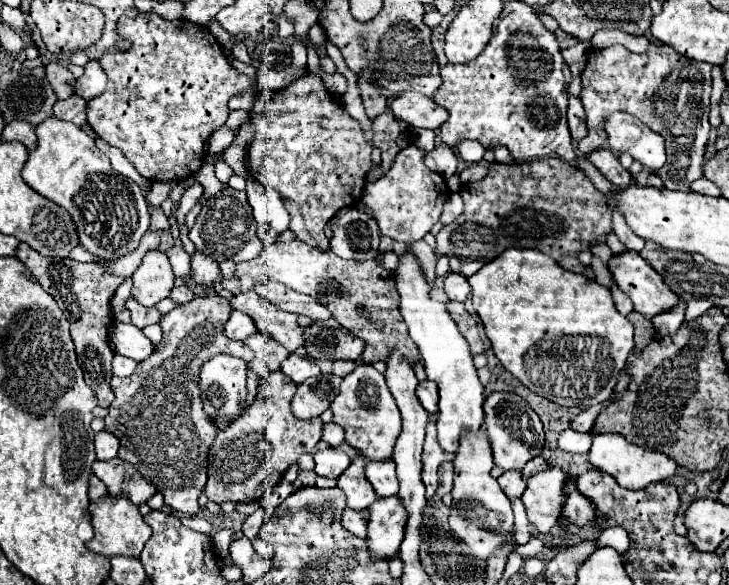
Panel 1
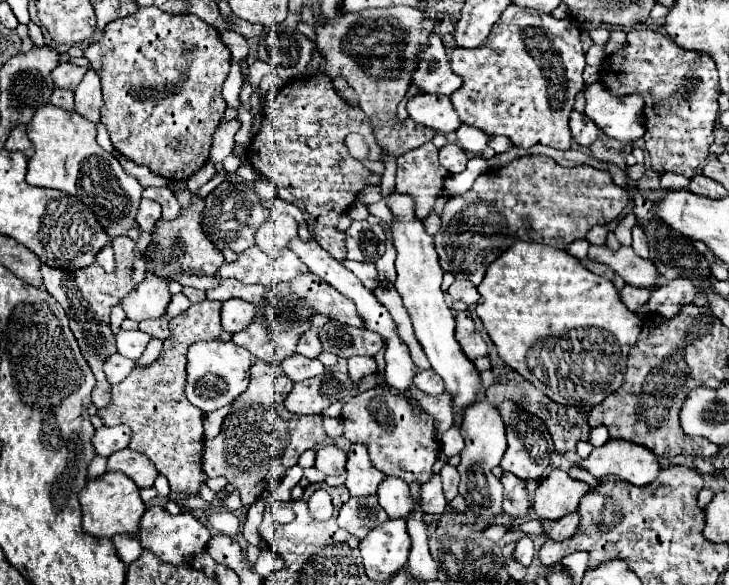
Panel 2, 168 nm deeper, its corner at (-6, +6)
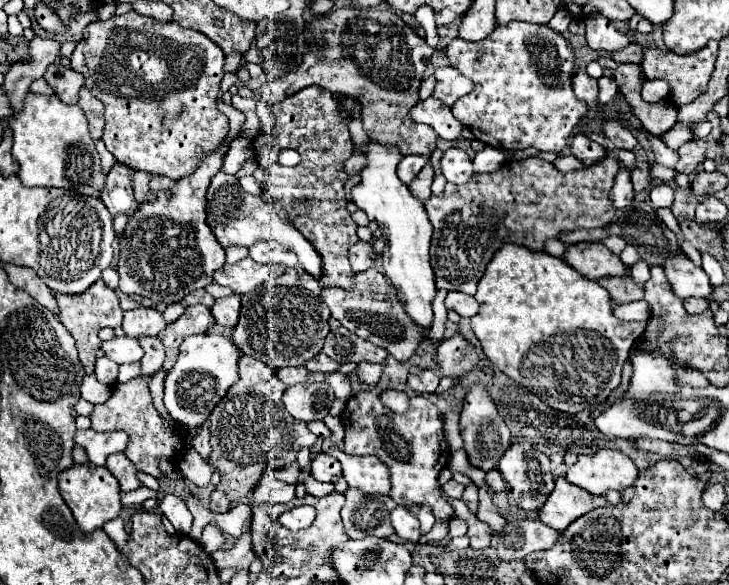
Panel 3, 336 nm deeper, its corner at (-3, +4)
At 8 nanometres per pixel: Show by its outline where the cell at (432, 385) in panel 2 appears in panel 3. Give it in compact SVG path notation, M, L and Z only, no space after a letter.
M425 369L425 371L419 371L419 373L411 373L409 379L407 379L407 387L411 391L419 393L419 395L427 395L427 393L435 393L439 381L441 381L439 375Z

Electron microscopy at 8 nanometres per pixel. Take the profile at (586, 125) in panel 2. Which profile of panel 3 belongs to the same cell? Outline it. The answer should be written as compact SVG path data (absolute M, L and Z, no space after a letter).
M575 135L571 141L571 155L577 157L585 167L591 167L607 157L607 151L599 143L591 141L587 135Z

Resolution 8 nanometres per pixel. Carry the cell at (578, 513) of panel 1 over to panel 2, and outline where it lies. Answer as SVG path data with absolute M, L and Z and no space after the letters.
M574 511L574 513L568 513L564 515L562 519L558 521L542 521L544 525L544 531L550 539L554 541L564 541L564 539L570 539L576 531L578 531L578 525L580 525L580 513Z

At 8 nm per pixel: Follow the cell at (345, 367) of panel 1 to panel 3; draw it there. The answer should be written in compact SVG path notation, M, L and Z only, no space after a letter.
M359 363L357 365L357 375L359 375L359 381L367 383L367 385L375 385L381 377L381 365L373 365L373 363Z

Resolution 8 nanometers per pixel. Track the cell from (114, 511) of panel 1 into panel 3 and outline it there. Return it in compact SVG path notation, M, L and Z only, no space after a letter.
M93 463L73 465L59 473L59 493L65 499L67 507L71 509L79 529L83 533L93 533L95 529L101 529L103 523L109 519L115 519L121 515L121 501L119 501L119 483L117 479L107 471L107 467L97 467Z

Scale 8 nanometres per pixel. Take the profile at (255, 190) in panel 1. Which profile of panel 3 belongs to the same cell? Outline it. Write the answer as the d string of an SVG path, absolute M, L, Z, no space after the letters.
M259 241L251 245L249 257L257 263L269 263L269 265L285 265L285 267L299 265L299 261L291 251L283 249L279 243L273 243L273 241Z

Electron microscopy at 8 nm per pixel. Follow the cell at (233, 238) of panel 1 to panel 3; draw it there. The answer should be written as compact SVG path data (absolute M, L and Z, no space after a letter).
M217 173L211 179L211 185L207 189L207 225L211 227L211 231L215 233L215 237L223 247L231 247L231 245L251 247L257 241L275 241L285 249L293 251L299 257L301 267L309 275L313 277L321 275L321 257L311 247L311 243L295 227L291 227L285 219L281 219L271 203L265 203L263 197L249 195L247 191L243 191L239 179L233 175Z

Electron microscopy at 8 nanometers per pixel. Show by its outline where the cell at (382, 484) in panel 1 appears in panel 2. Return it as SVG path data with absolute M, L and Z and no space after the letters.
M386 477L378 485L378 499L388 517L408 517L414 505L406 481L402 481L400 477Z

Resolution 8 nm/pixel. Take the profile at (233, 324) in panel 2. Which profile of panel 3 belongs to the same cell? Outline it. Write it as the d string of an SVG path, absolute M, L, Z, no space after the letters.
M229 295L229 297L217 299L215 305L211 307L211 311L213 311L213 317L219 325L235 327L237 319L239 319L239 307L241 307L241 297L239 295Z

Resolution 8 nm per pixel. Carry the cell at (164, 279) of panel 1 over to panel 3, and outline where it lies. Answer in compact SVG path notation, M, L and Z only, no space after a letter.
M139 307L135 311L127 311L123 315L123 331L127 337L145 337L145 335L159 335L167 323L163 319L161 313L157 313L155 309L147 309L147 307Z

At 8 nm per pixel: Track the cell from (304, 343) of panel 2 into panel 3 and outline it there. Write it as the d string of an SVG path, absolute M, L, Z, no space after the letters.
M319 353L315 359L311 359L307 365L305 365L309 371L321 371L321 373L335 373L339 371L339 363L331 361L325 353Z

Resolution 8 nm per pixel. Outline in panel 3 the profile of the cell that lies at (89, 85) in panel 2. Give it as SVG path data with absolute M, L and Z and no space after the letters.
M85 87L81 89L81 99L79 99L79 107L83 109L87 121L89 121L89 135L93 141L101 139L103 135L103 125L105 125L105 119L103 119L103 103L99 99L95 99Z

